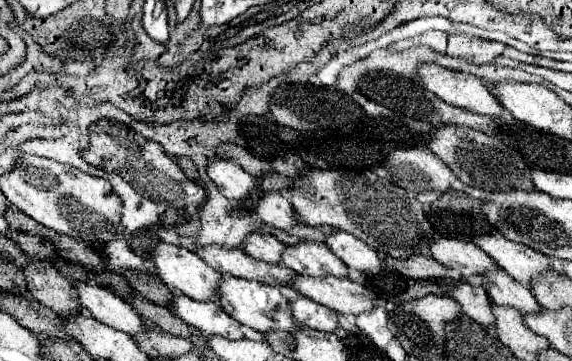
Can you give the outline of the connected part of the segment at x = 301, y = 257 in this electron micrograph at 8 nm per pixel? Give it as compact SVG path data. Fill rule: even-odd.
M303 240L295 246L287 246L283 252L283 264L297 274L311 274L313 278L349 278L347 266L343 266L343 262L339 262L325 244L317 242Z

